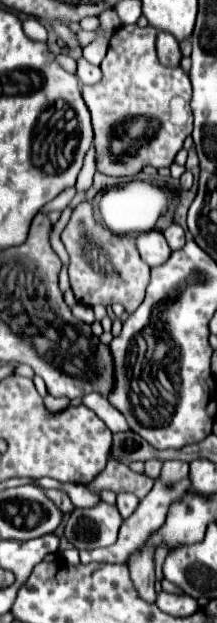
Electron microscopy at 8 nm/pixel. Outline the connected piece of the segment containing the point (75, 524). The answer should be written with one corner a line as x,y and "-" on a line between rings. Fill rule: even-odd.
99,502
95,508
75,508
65,522
65,538
77,550
113,546
121,522
117,508
105,502

